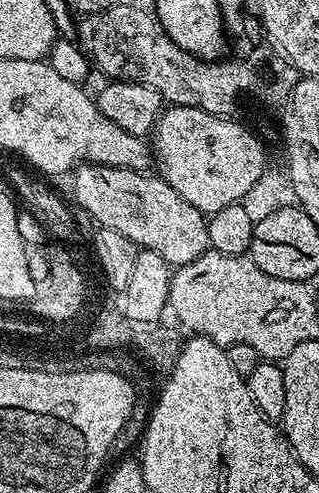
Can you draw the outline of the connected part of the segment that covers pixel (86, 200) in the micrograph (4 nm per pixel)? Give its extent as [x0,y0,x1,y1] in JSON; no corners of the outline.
[73,162,210,267]

